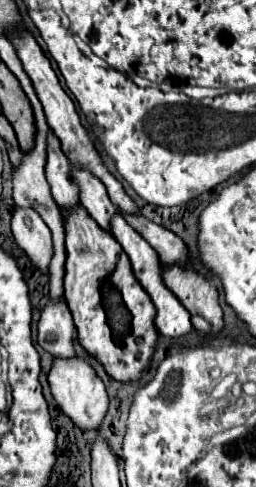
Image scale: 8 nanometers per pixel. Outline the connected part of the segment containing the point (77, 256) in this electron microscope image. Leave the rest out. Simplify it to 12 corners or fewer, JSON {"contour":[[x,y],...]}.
{"contour":[[66,225],[64,299],[108,377],[150,369],[156,309],[120,243]]}

